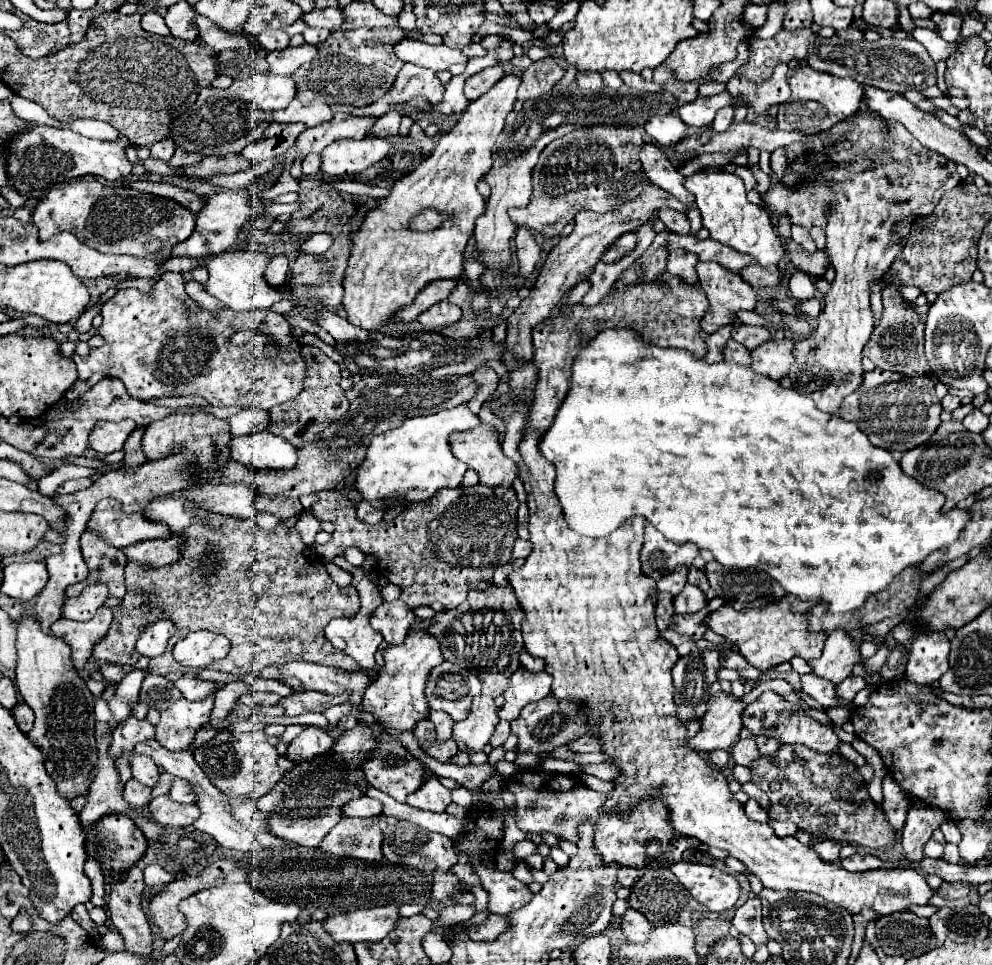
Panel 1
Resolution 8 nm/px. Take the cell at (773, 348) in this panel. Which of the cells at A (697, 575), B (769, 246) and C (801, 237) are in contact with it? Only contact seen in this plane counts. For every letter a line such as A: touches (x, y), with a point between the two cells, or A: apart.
A: apart
B: apart
C: apart

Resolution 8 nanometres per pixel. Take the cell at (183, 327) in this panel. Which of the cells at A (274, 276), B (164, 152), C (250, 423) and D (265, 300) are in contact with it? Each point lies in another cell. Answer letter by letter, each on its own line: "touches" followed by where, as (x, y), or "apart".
A: apart
B: apart
C: touches (256, 407)
D: touches (246, 310)

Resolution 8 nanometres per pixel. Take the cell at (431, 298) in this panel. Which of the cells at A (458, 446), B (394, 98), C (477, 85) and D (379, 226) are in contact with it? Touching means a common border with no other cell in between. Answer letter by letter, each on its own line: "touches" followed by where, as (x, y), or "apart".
A: apart
B: apart
C: apart
D: touches (411, 302)

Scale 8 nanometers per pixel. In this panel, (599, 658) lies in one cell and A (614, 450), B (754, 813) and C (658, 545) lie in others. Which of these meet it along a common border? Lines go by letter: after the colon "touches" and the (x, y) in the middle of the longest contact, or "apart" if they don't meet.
A: touches (555, 468)
B: touches (752, 819)
C: touches (641, 568)

